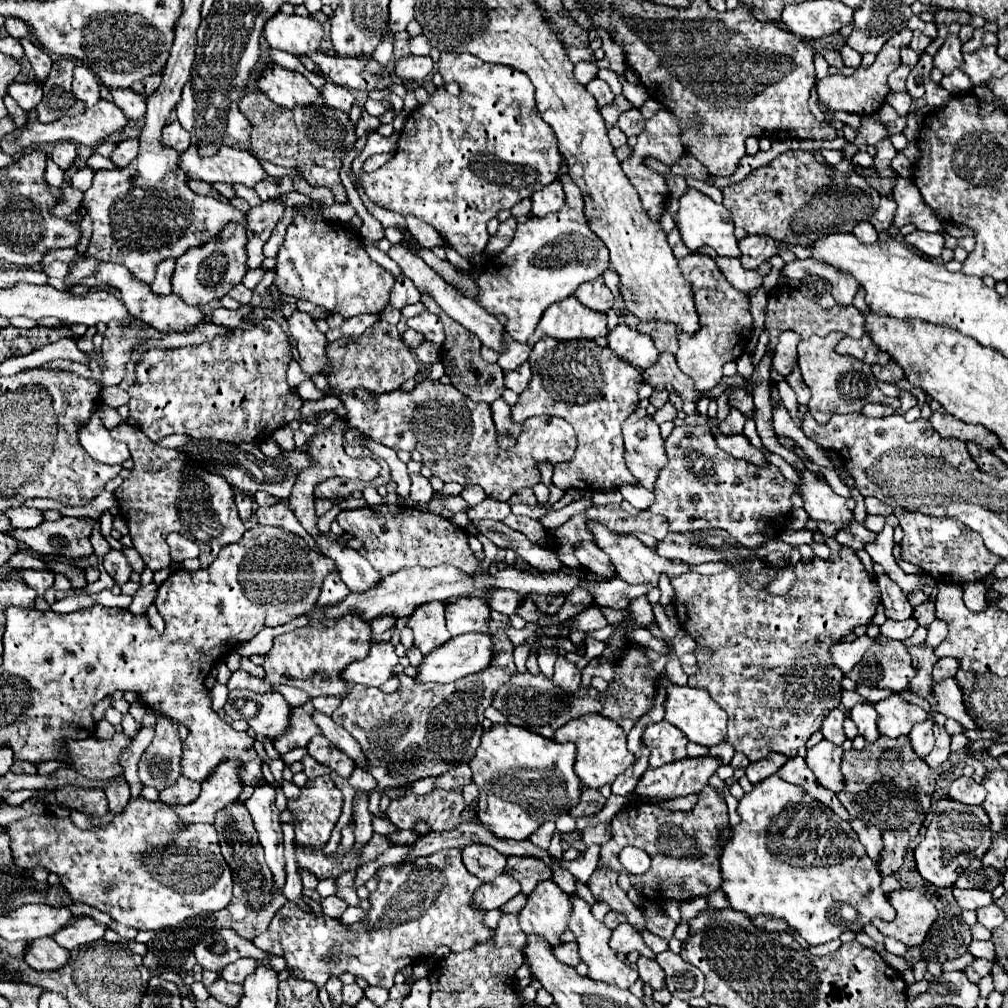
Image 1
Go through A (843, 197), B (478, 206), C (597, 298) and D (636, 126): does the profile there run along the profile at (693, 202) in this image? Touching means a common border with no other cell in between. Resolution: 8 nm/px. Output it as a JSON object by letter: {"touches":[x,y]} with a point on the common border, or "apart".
{"A":{"touches":[730,214]},"B":"apart","C":"apart","D":"apart"}

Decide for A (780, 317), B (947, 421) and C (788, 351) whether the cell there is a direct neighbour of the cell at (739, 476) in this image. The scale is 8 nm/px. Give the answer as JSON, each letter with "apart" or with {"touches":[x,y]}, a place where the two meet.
{"A":"apart","B":"apart","C":"apart"}

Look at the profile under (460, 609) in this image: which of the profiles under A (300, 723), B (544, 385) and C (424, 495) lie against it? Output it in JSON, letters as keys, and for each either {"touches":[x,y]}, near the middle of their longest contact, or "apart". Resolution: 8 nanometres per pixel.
{"A":"apart","B":"apart","C":"apart"}

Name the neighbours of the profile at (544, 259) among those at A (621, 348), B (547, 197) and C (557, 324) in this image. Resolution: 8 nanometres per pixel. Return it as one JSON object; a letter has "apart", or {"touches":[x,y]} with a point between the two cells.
{"A":"apart","B":{"touches":[557,210]},"C":{"touches":[544,311]}}

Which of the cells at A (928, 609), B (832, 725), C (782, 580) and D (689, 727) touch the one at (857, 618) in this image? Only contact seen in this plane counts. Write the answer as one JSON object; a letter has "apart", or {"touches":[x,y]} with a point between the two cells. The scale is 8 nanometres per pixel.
{"A":"apart","B":{"touches":[827,714]},"C":{"touches":[790,587]},"D":{"touches":[716,702]}}

